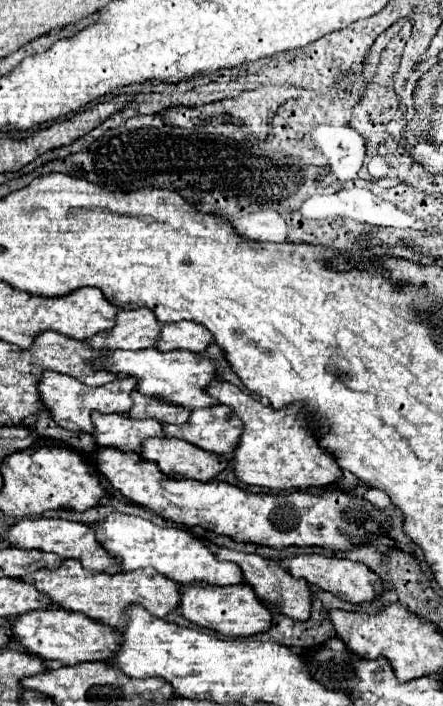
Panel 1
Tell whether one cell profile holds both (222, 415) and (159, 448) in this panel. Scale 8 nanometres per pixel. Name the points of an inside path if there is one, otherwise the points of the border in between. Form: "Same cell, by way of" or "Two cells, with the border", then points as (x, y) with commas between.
Two cells, with the border (166, 436), (168, 438), (184, 439), (187, 443), (191, 443), (191, 445), (194, 445), (199, 449), (204, 449), (205, 451), (222, 455)

